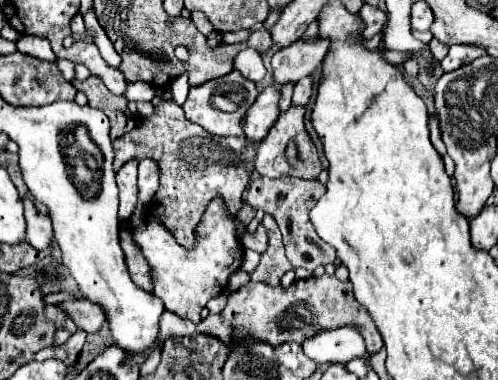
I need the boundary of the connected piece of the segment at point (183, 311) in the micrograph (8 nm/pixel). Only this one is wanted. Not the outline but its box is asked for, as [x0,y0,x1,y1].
[135,198,245,322]

